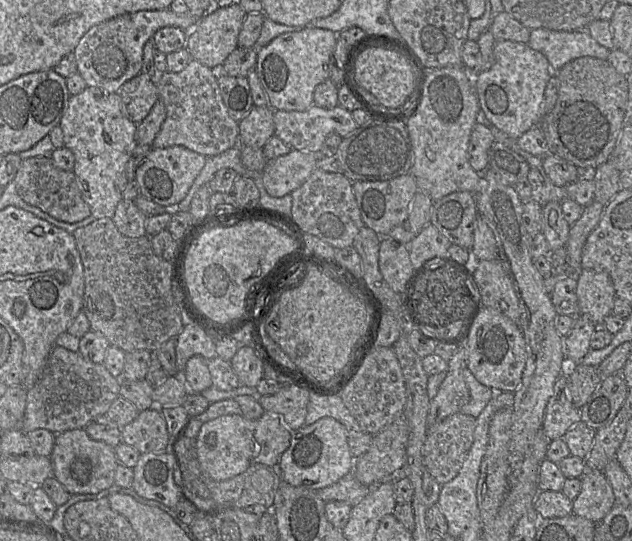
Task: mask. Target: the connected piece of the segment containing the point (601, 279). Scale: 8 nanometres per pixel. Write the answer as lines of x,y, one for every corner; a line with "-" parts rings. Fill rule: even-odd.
583,269
577,278
579,315
587,316
600,327
612,312
616,298
610,276
603,271

